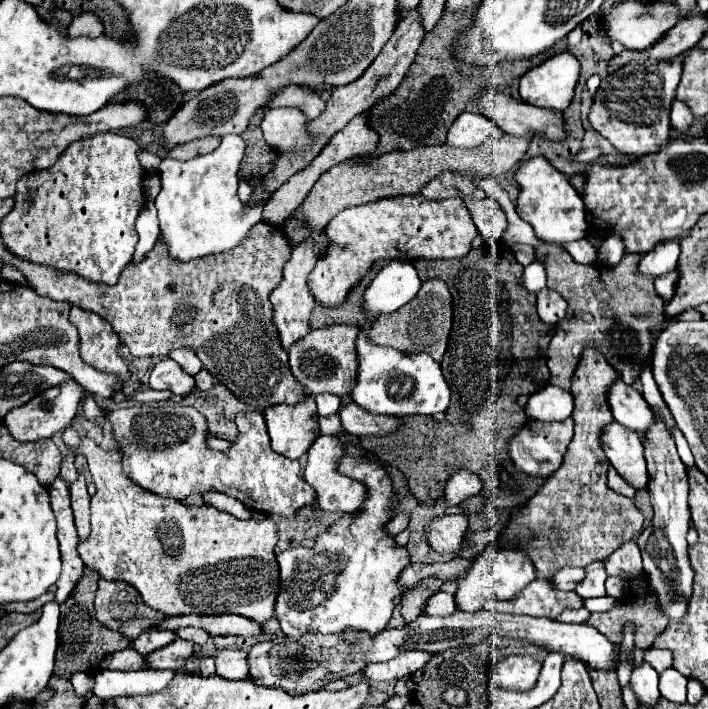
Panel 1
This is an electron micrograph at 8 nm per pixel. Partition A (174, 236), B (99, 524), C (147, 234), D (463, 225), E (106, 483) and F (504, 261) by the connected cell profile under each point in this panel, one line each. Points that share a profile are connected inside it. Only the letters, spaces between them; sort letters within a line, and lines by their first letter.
A
B E
C
D
F

